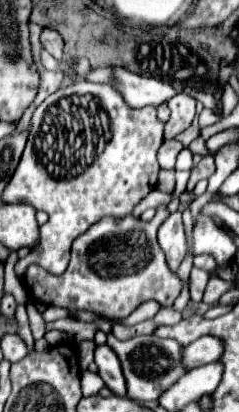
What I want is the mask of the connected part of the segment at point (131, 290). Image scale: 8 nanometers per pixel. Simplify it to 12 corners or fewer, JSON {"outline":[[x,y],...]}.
{"outline":[[105,217],[63,275],[25,273],[33,303],[111,319],[183,289],[151,221]]}

